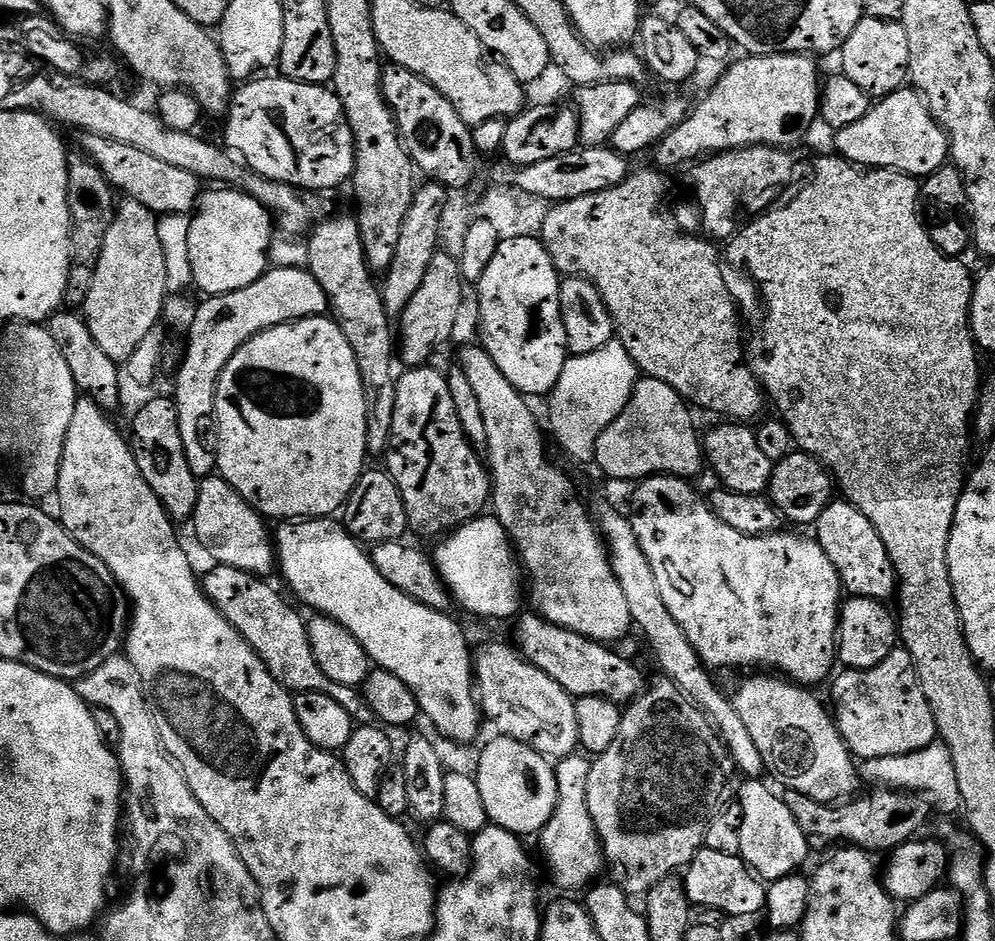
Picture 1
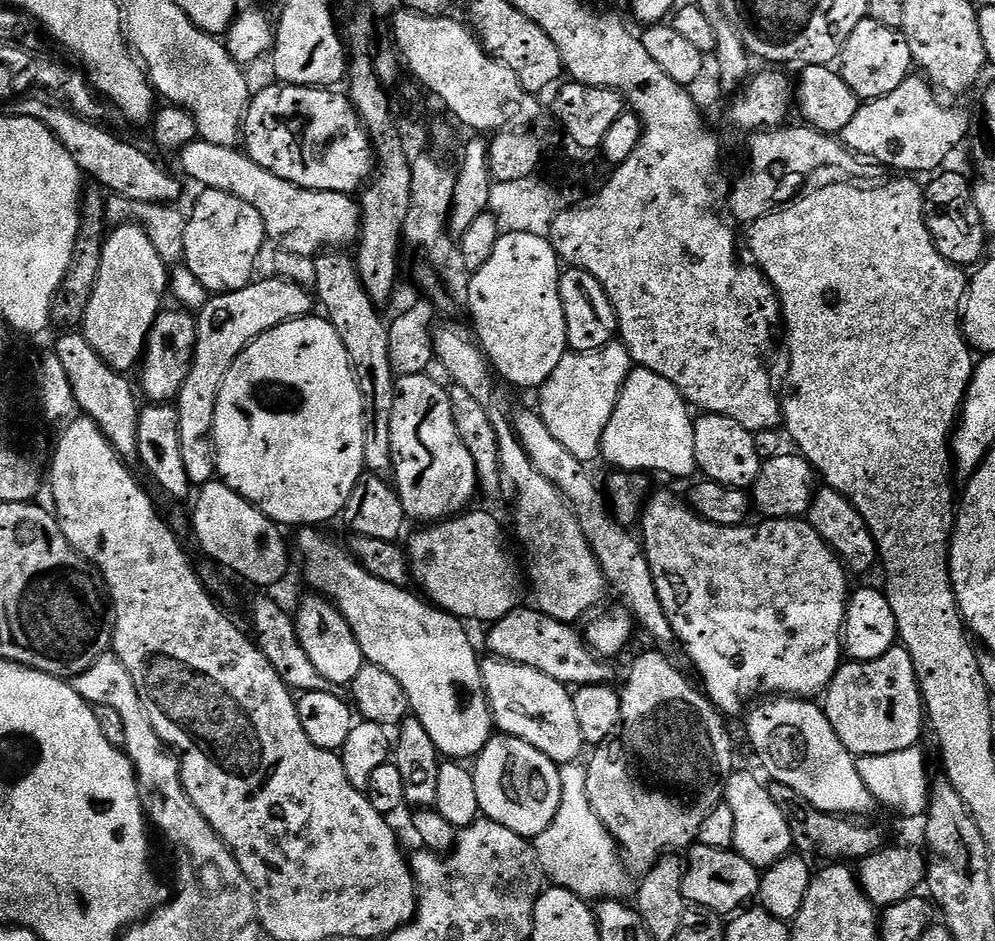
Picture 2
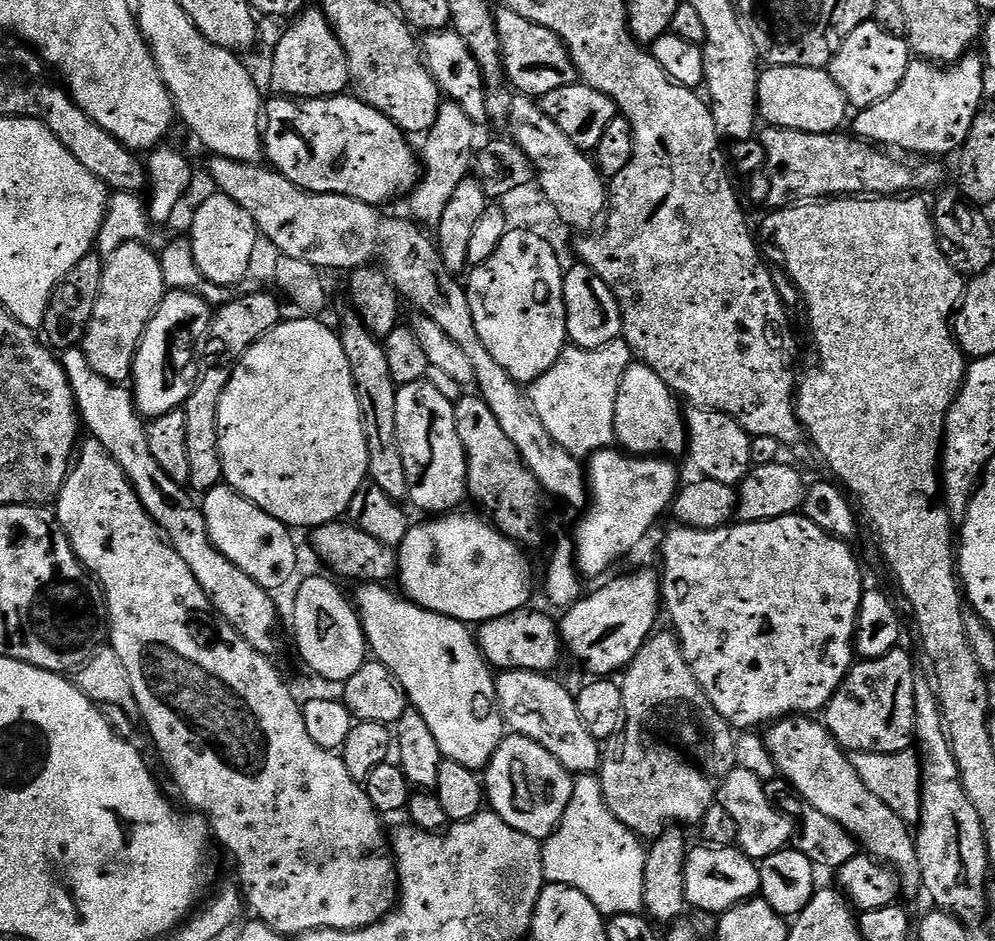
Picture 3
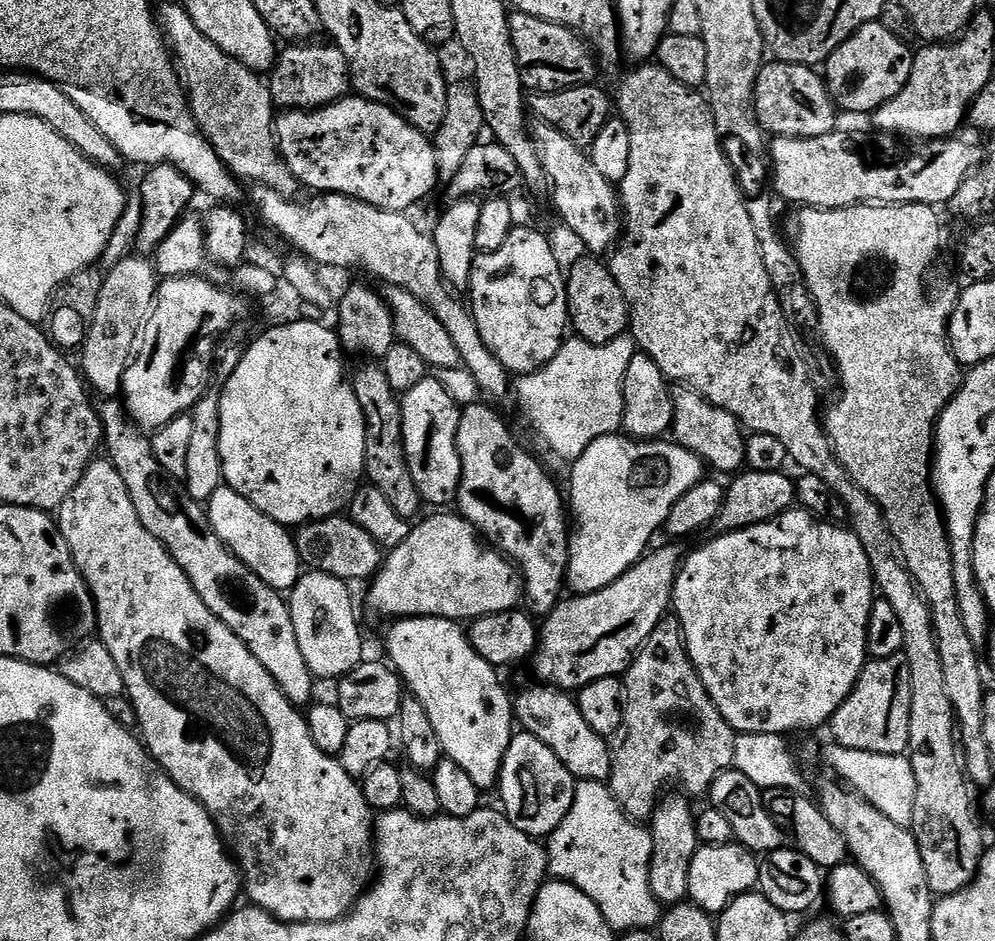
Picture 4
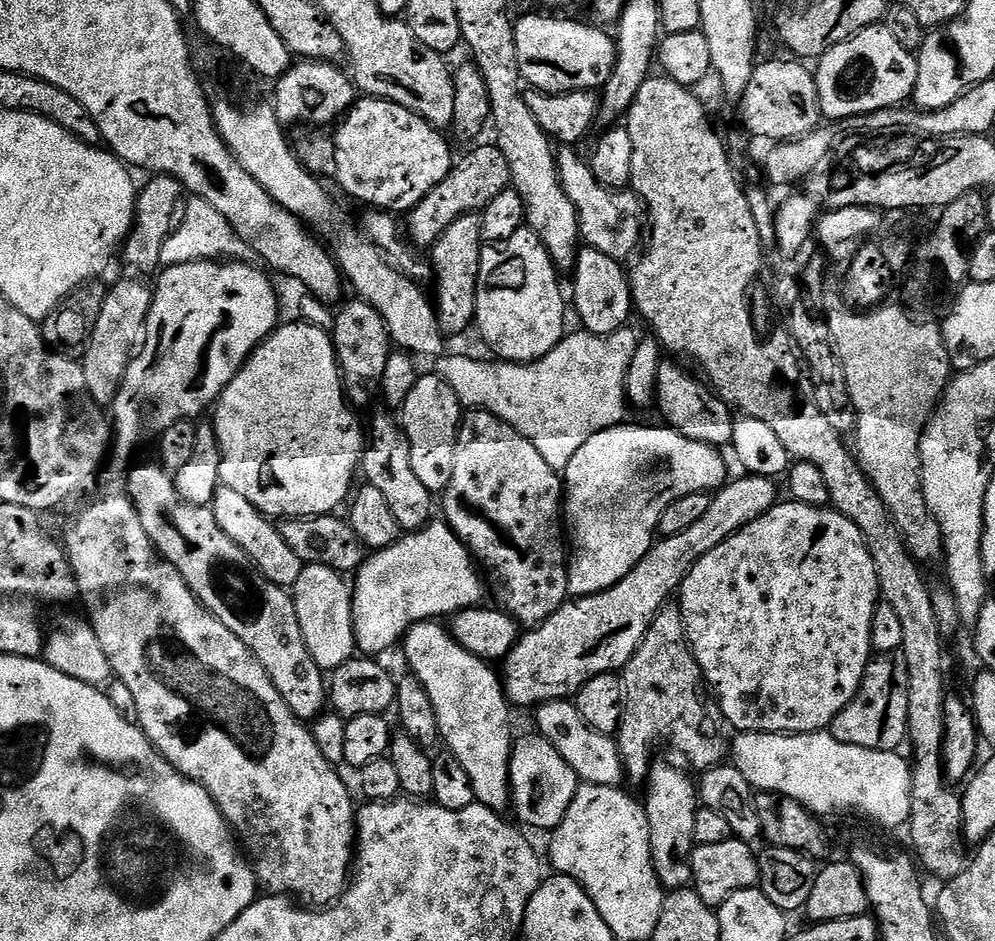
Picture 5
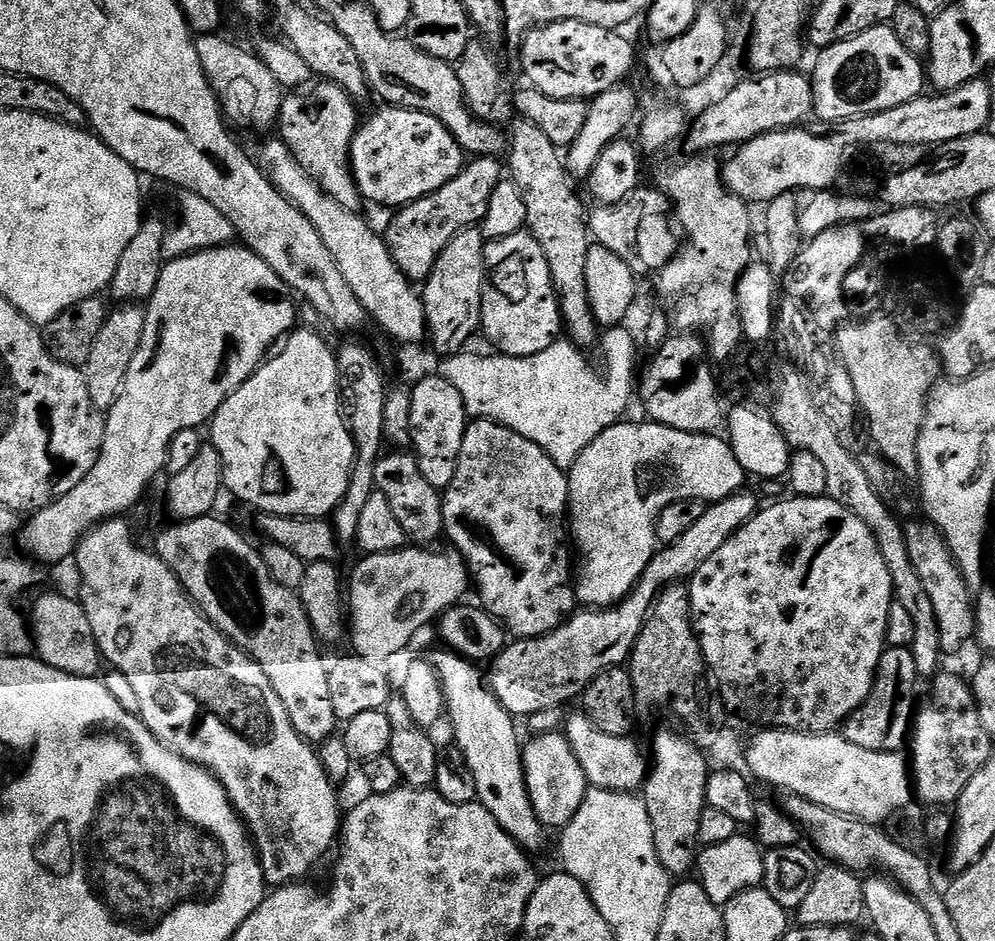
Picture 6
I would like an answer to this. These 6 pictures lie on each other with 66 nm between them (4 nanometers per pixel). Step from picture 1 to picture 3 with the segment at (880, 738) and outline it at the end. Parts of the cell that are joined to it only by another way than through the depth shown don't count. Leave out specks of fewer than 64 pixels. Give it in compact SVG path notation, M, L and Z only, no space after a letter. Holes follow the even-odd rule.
M903 647L896 648L877 660L860 660L853 663L842 686L830 698L822 713L822 723L836 743L849 754L898 754L909 751L914 744L916 715L914 714L914 682L912 656L904 652Z

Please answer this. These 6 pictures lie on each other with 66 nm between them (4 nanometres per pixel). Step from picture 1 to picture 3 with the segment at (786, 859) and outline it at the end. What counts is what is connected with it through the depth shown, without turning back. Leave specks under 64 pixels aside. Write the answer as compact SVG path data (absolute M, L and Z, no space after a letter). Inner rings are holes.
M735 767L724 779L720 787L718 802L734 817L738 826L736 844L752 861L765 860L770 854L780 852L793 843L792 821L766 798L765 781L760 780L750 770Z

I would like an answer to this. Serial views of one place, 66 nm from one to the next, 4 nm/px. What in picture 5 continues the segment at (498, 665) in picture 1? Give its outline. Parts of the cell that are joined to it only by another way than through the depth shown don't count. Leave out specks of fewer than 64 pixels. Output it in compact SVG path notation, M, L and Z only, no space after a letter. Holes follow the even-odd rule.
M551 700L535 709L539 735L548 740L566 758L574 770L577 781L598 786L617 786L625 779L624 763L620 757L620 745L612 736L604 736L594 730L578 714L575 703L568 700Z

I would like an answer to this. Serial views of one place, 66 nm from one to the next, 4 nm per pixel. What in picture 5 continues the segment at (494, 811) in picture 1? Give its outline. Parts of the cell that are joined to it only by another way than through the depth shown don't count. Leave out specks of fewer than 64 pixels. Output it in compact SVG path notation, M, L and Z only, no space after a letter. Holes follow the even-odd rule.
M539 734L524 736L521 740L519 737L513 743L512 761L508 763L508 783L510 804L513 809L516 807L515 819L521 825L529 824L532 828L547 830L555 830L564 821L578 787L574 770L566 758L562 758L556 747Z

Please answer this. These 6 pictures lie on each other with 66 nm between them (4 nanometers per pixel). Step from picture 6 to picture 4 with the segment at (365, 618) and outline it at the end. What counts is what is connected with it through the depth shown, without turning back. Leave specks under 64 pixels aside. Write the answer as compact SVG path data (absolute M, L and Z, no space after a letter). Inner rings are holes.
M440 510L437 516L425 515L420 525L409 531L402 546L391 549L379 572L371 581L368 604L380 616L440 616L444 620L471 622L481 616L511 612L522 600L522 580L511 560L492 546L480 549L481 537L463 516L452 510Z

